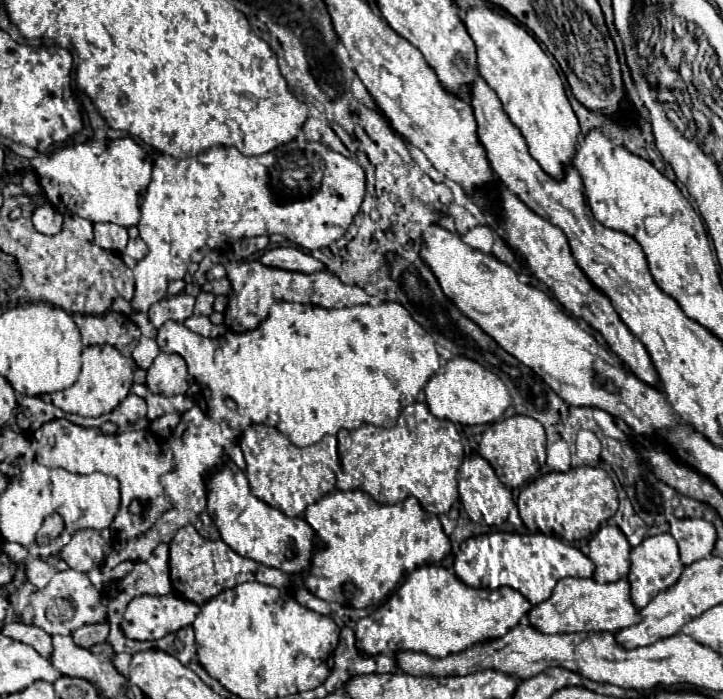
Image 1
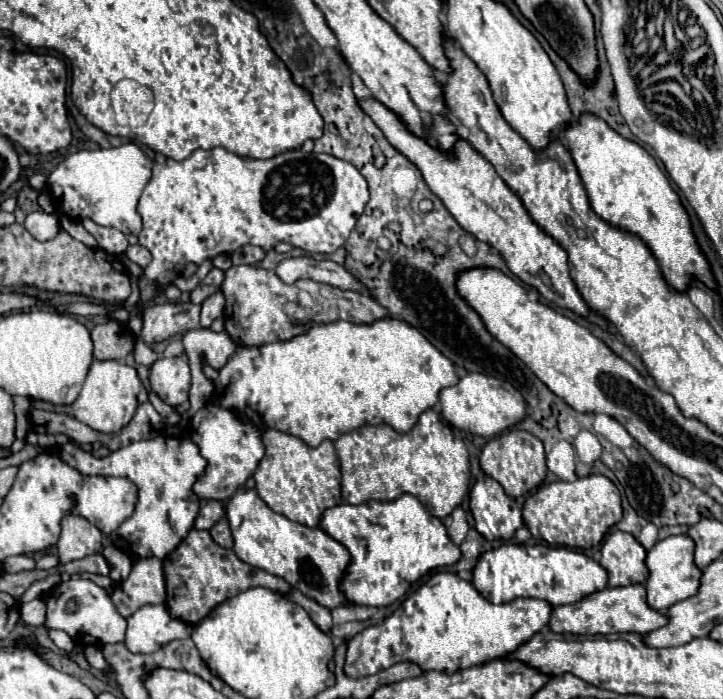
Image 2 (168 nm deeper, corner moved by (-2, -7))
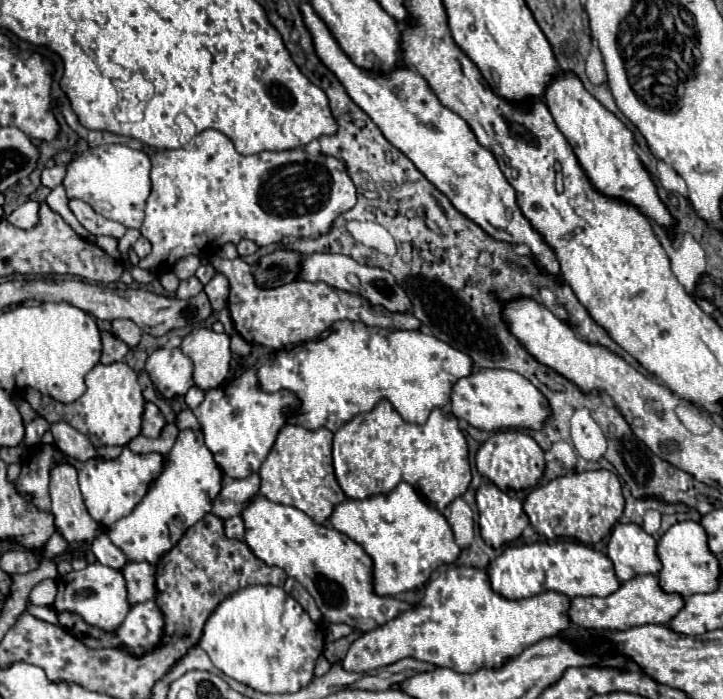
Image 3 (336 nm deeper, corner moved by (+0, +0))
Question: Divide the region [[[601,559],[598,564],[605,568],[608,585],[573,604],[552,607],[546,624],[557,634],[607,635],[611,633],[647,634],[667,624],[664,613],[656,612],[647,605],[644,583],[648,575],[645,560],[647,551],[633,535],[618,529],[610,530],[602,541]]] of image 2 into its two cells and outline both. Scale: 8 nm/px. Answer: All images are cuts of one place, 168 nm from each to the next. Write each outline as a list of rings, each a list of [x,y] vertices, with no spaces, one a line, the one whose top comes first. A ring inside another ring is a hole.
[[[618,529],[610,530],[602,541],[600,552],[598,564],[605,568],[609,586],[623,587],[646,582],[647,551],[633,535]]]
[[[644,584],[612,587],[593,592],[573,604],[552,607],[549,622],[546,624],[557,634],[607,635],[611,633],[647,634],[667,624],[664,613],[656,612],[647,605]]]

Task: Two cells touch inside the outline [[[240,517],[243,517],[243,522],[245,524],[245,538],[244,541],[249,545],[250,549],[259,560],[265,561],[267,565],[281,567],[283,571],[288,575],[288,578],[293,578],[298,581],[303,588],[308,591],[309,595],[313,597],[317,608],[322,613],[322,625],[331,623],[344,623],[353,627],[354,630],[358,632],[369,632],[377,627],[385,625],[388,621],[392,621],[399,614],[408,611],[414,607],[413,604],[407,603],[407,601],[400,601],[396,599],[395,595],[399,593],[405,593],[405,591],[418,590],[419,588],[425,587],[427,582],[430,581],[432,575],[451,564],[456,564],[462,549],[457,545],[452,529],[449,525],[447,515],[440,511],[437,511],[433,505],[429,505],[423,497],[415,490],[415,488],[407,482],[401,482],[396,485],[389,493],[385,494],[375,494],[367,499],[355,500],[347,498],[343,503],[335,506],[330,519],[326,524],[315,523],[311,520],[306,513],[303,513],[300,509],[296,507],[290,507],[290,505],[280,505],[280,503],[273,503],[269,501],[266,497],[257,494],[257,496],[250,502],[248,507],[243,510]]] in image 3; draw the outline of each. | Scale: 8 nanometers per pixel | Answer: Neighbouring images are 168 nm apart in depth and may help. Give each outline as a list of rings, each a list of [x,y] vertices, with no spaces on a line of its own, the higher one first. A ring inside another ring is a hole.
[[[407,482],[396,485],[389,493],[375,494],[367,499],[347,498],[335,506],[328,525],[333,526],[352,541],[359,543],[374,563],[374,590],[377,595],[395,596],[405,591],[425,587],[432,575],[451,564],[456,564],[462,549],[457,545],[447,515],[429,505]]]
[[[257,494],[243,510],[244,541],[259,560],[281,567],[313,597],[322,613],[322,625],[344,623],[358,632],[369,632],[392,621],[414,607],[393,596],[377,595],[374,590],[374,563],[365,549],[334,529],[315,523],[306,513],[290,505],[273,503]]]

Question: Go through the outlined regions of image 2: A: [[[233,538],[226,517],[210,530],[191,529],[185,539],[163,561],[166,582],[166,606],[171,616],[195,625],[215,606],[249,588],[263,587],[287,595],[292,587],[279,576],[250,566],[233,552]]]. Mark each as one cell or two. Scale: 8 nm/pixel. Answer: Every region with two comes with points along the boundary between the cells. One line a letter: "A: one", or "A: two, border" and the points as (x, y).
A: two, border (208, 531), (217, 543), (231, 549)

